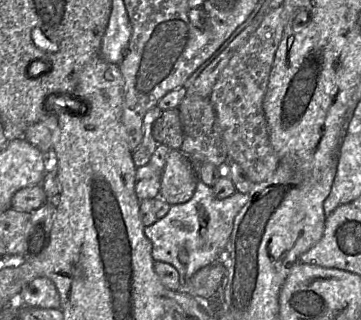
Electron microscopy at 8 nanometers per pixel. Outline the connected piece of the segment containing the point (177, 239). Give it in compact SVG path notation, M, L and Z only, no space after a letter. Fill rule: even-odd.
M198 180L192 198L182 204L171 205L169 212L150 226L144 227L144 233L152 242L154 261L169 263L179 273L179 282L191 279L201 268L223 260L230 240L235 216L247 202L247 195L238 191L225 199L217 199L213 188ZM186 248L190 259L187 265L180 262L178 253Z

